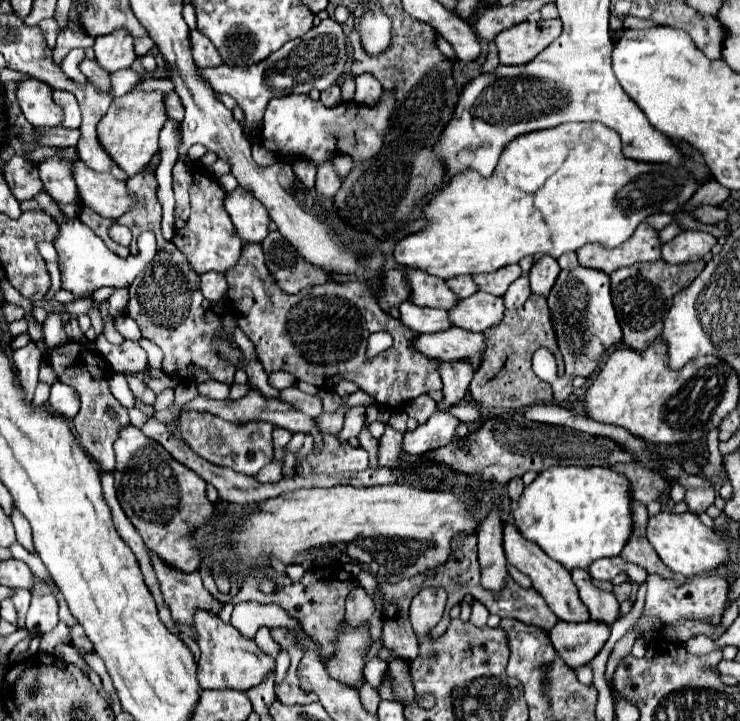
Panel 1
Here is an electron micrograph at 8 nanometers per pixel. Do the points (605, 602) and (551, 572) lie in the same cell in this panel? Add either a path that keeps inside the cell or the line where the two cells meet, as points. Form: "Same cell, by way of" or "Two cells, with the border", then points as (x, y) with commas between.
Two cells, with the border (571, 572), (573, 583), (577, 586), (581, 601), (590, 609), (590, 620)

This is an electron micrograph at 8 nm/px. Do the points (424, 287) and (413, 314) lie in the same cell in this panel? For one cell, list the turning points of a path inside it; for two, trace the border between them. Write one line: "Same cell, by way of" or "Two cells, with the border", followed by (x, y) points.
Two cells, with the border (409, 300), (420, 306), (434, 307), (437, 309), (447, 310)

